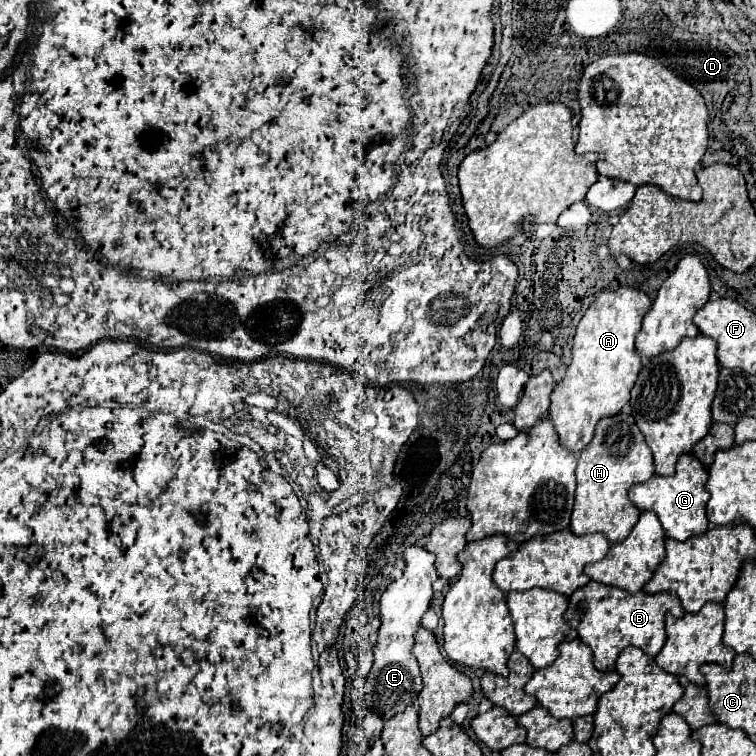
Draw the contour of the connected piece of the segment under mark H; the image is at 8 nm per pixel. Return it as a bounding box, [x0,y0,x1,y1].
[570,412,654,542]

